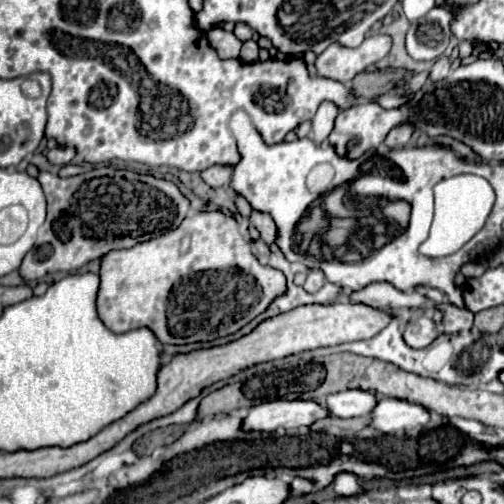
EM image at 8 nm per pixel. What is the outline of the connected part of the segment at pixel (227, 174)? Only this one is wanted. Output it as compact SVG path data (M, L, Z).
M213 165L201 173L203 181L207 181L207 185L211 185L213 189L225 187L231 181L231 175L233 175L233 169L225 165Z

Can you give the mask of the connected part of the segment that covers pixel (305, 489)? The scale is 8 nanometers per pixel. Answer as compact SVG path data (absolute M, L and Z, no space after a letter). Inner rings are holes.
M295 477L291 483L289 483L289 491L291 495L307 495L311 491L313 483L307 481L307 479L301 479L301 477Z

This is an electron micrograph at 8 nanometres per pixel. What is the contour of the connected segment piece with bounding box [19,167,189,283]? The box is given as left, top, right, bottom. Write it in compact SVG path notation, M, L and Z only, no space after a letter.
M113 167L89 169L77 177L59 177L55 173L39 171L37 181L41 183L47 197L47 219L39 229L35 247L25 255L19 267L19 275L27 283L37 281L47 273L55 273L55 271L71 273L91 261L101 261L113 249L129 249L137 243L165 235L167 231L177 229L189 211L189 201L181 195L181 191L171 181L155 179L151 175L139 175L131 171L119 171Z

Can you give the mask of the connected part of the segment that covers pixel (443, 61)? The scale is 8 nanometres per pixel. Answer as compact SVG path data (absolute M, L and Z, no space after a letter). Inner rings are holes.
M441 55L435 63L433 63L433 67L431 67L431 71L429 71L429 79L431 81L441 81L441 79L445 79L449 75L449 59L447 59L447 55Z

